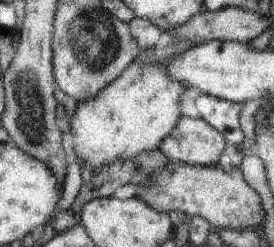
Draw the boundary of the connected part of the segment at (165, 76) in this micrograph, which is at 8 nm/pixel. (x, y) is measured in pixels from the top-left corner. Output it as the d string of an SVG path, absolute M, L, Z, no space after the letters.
M163 33L160 41L146 50L125 68L106 89L97 93L96 97L81 101L69 119L74 151L91 170L99 170L105 164L121 160L133 160L147 149L158 149L167 137L179 117L179 99L183 95L184 85L176 81L167 72L167 59L179 53L189 51L199 45L193 40L171 38Z

